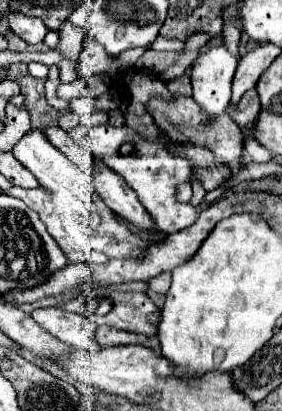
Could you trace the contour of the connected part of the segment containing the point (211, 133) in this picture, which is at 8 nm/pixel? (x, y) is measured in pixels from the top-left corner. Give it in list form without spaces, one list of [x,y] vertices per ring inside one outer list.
[[[153,97],[147,103],[147,111],[153,115],[155,123],[165,129],[167,137],[179,143],[191,143],[191,145],[201,145],[207,147],[209,151],[215,153],[217,165],[229,165],[231,169],[239,167],[241,155],[243,155],[243,131],[241,127],[227,115],[223,113],[219,119],[205,117],[199,109],[199,105],[191,97],[175,97],[175,101],[165,101],[163,97]]]

